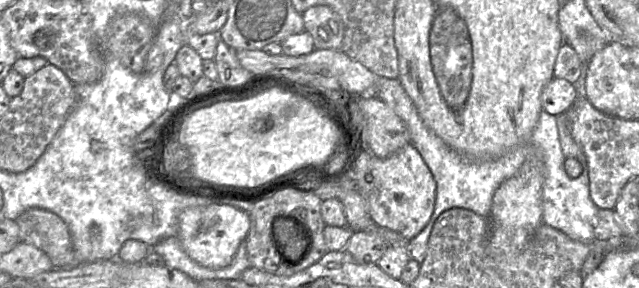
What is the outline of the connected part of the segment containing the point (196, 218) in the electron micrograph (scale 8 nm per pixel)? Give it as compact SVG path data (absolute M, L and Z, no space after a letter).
M212 203L184 210L179 217L177 237L192 260L209 269L221 269L232 262L240 243L247 238L250 223L247 212L223 203Z

